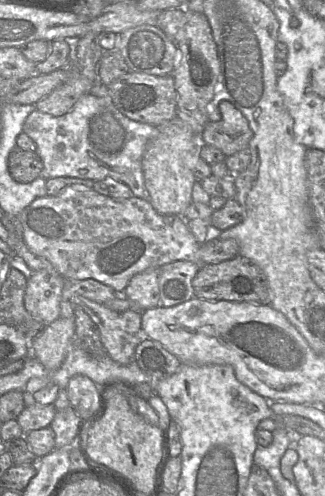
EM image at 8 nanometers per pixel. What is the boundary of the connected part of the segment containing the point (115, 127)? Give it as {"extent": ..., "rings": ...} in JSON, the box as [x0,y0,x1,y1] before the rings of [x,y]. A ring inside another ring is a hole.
{"extent":[23,94,158,199],"rings":[[[85,94],[70,112],[61,116],[36,109],[26,118],[23,132],[37,145],[35,152],[43,161],[43,178],[75,177],[100,181],[111,177],[127,184],[134,196],[148,199],[142,159],[148,142],[158,135],[158,127],[126,117],[108,95]]]}

